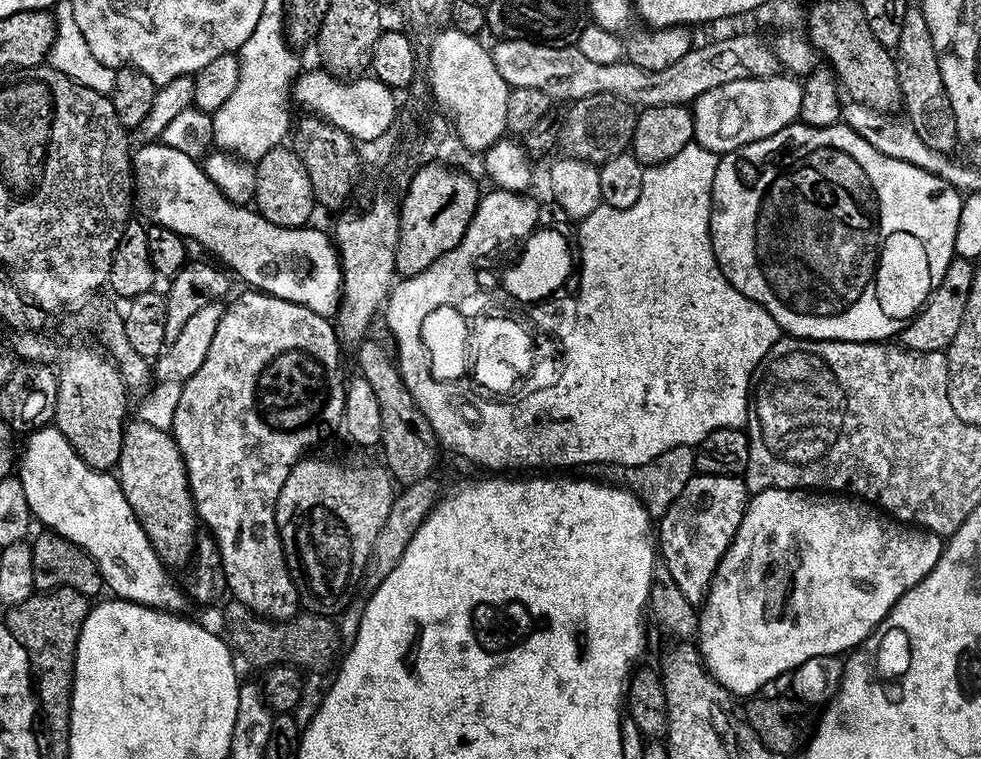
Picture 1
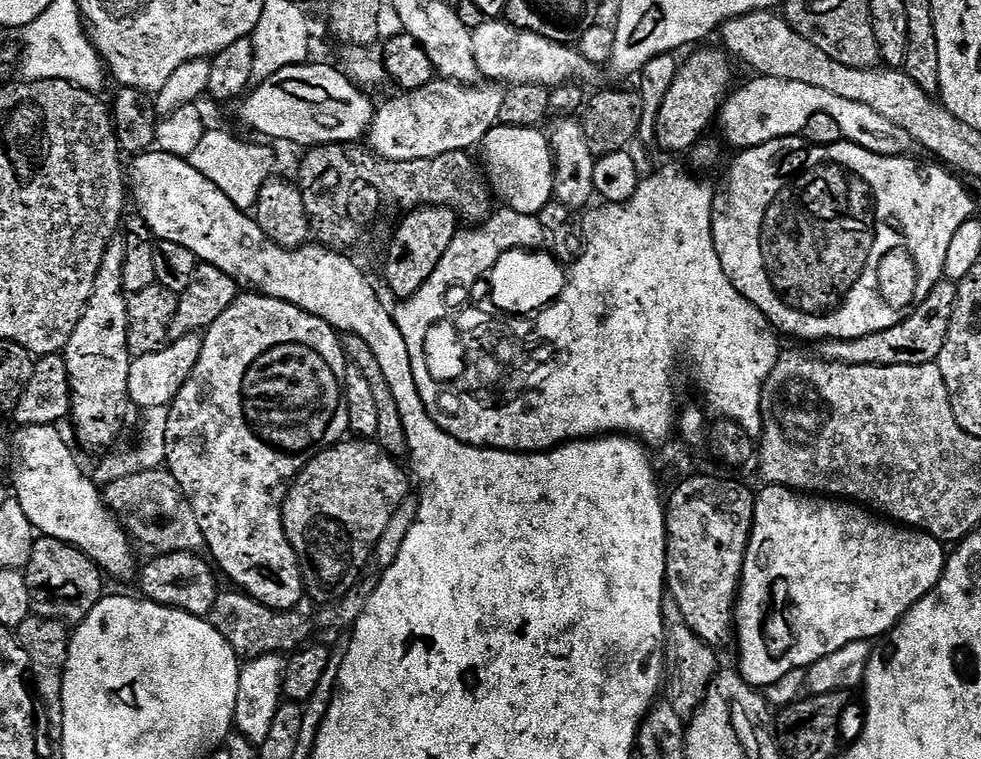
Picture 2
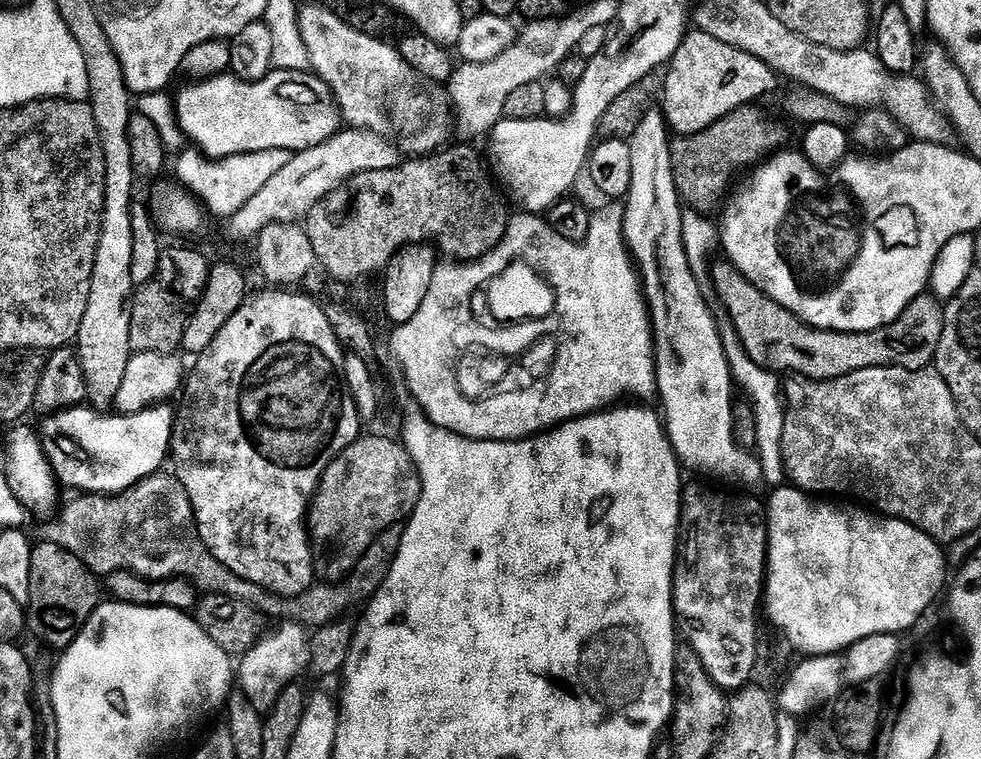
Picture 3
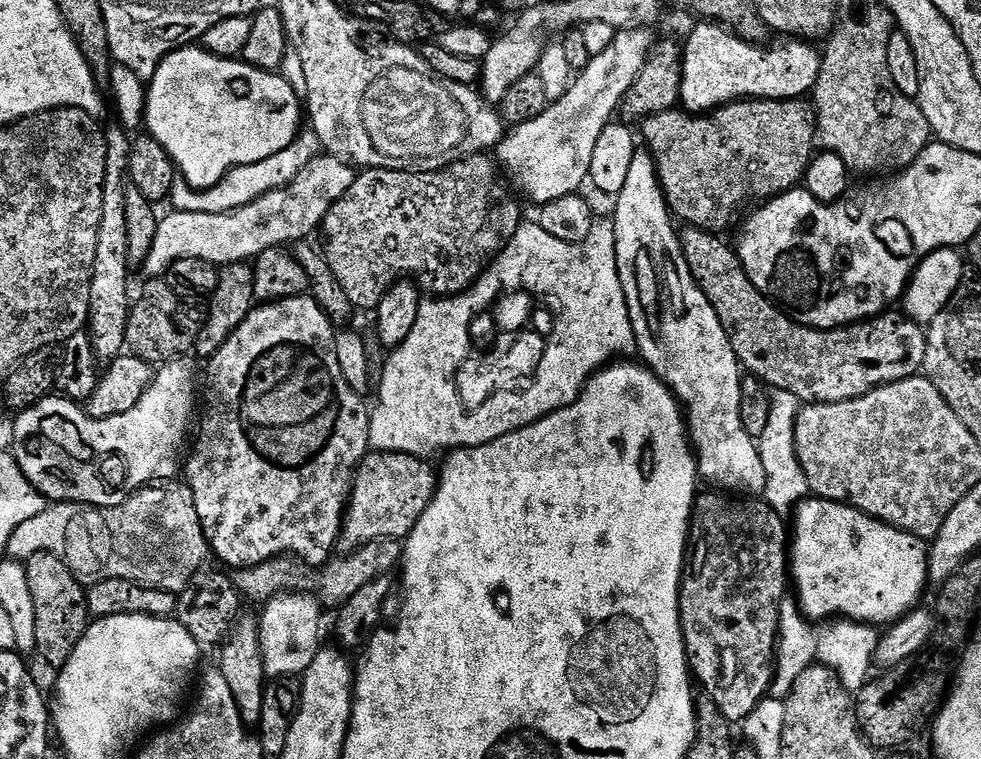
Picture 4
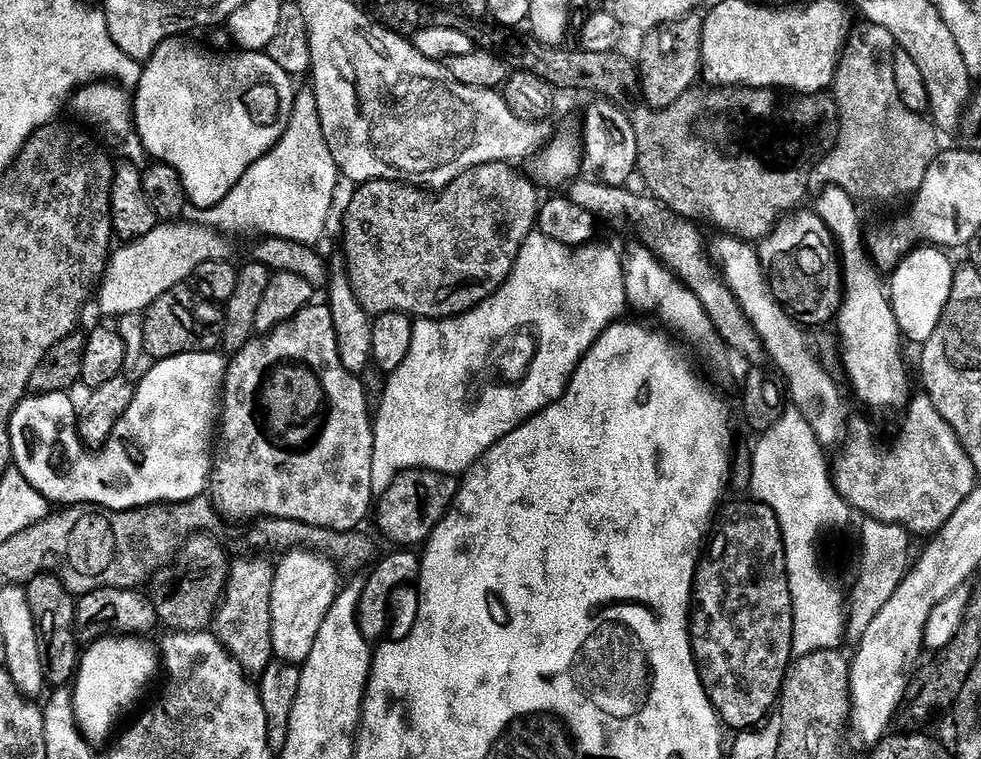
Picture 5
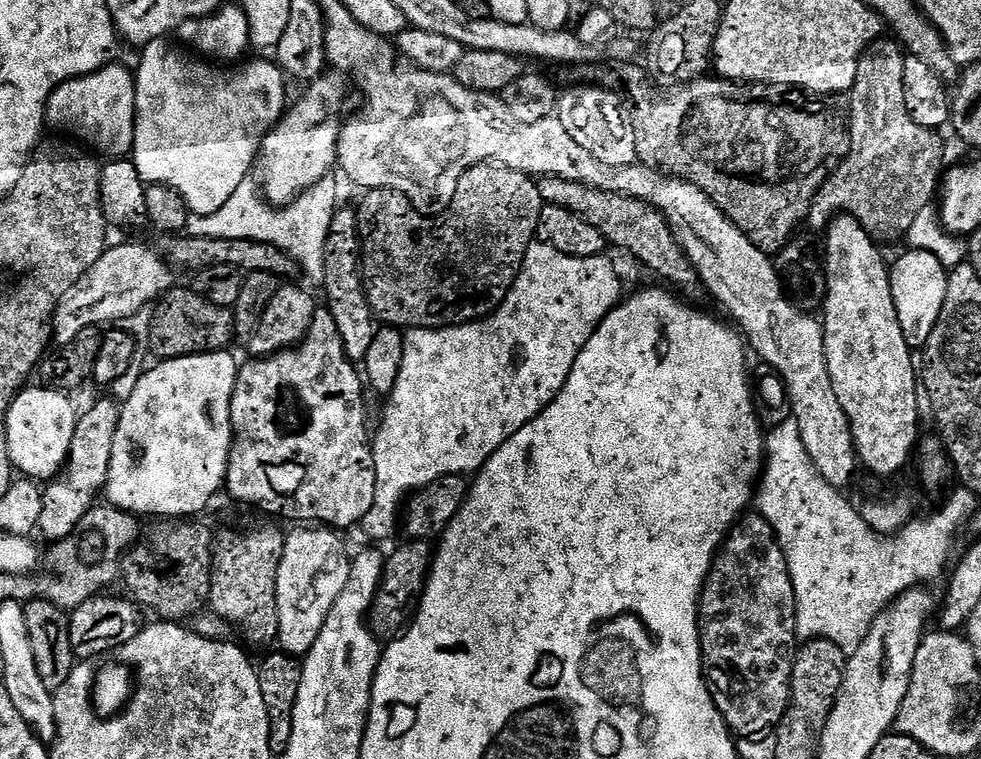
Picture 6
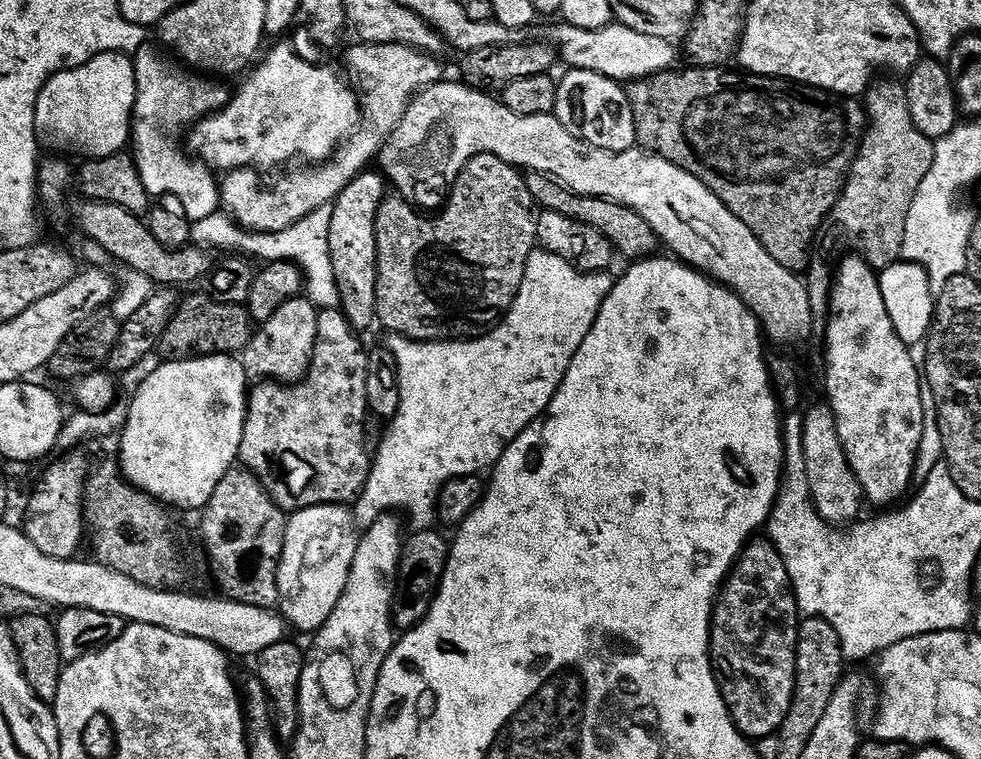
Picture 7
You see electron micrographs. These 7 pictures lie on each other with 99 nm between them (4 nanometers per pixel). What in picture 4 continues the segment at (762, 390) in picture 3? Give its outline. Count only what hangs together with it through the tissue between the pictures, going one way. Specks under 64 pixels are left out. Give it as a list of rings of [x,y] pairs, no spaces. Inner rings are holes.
[[[773,391],[771,397],[770,418],[766,422],[766,430],[758,437],[762,466],[766,470],[766,486],[762,499],[773,510],[784,514],[787,513],[787,508],[794,507],[803,496],[809,495],[806,474],[798,462],[796,443],[794,442],[796,419],[800,413],[802,402],[789,392]]]

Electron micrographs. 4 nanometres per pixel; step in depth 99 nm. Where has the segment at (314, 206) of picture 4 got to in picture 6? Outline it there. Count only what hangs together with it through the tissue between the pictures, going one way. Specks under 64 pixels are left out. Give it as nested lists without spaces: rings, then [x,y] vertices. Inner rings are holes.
[[[120,244],[117,248],[109,247],[102,254],[102,258],[98,258],[98,262],[94,262],[91,270],[74,285],[72,290],[62,298],[60,305],[56,307],[55,343],[60,346],[69,344],[73,336],[82,328],[101,326],[100,324],[112,326],[115,325],[112,324],[115,320],[130,319],[135,312],[142,311],[151,300],[152,303],[159,301],[160,297],[173,287],[172,275],[174,275],[173,269],[157,249],[155,252],[154,249],[147,248],[144,244]]]

